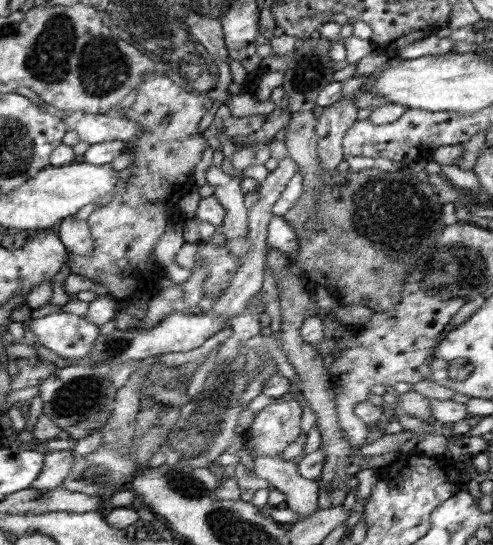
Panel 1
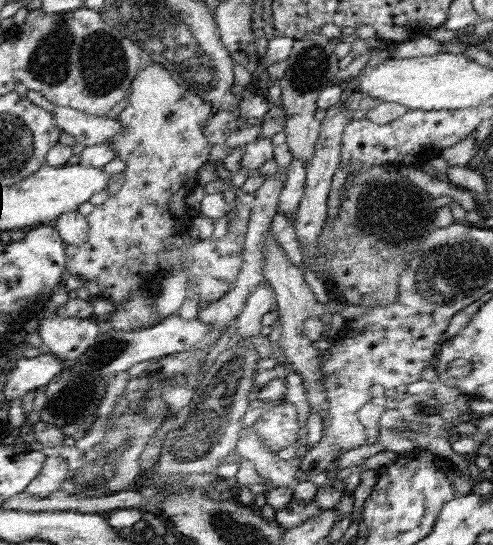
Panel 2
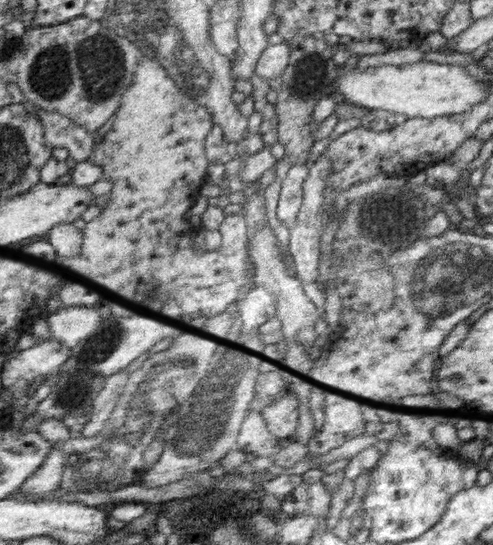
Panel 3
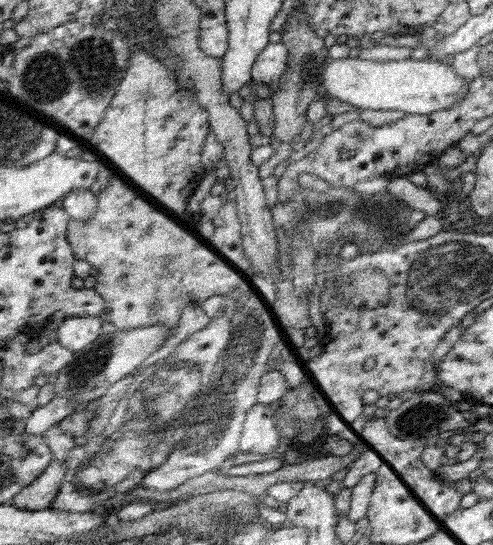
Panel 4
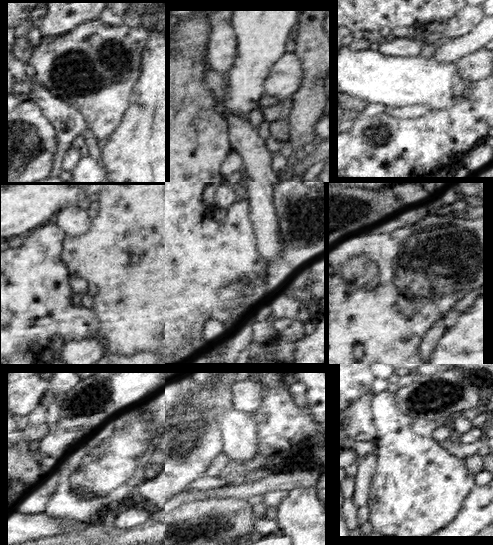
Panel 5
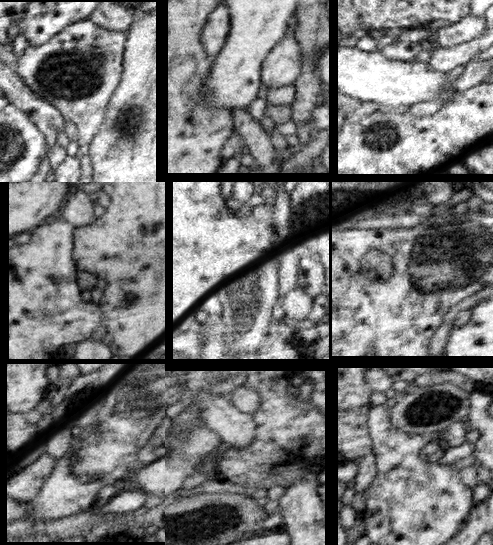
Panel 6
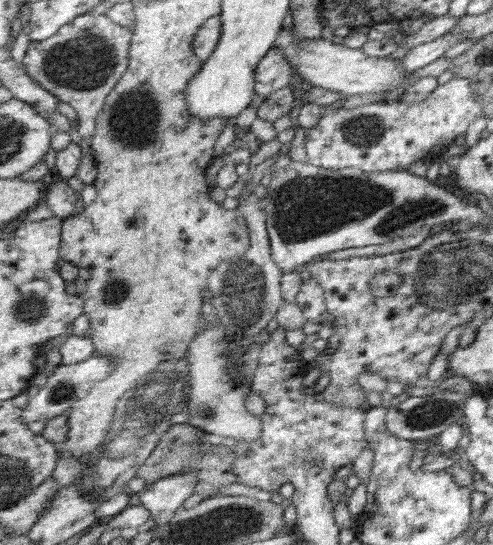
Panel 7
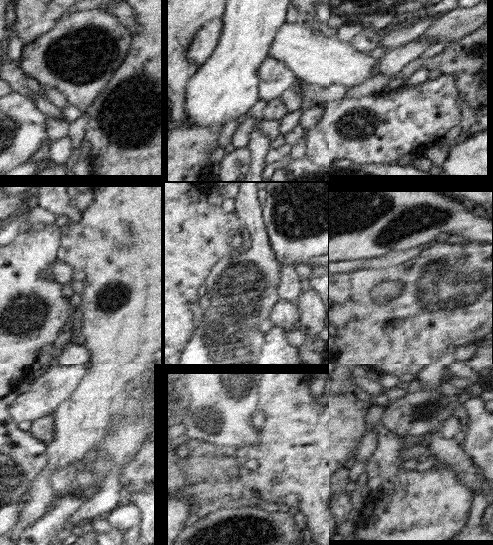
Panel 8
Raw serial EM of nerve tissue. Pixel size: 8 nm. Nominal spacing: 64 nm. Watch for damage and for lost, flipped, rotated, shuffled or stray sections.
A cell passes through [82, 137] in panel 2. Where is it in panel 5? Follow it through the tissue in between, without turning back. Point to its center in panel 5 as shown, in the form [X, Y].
[69, 121]

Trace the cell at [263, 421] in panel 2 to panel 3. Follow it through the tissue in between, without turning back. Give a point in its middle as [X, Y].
[282, 417]

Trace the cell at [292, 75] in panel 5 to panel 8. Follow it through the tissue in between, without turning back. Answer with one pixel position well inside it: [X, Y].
[274, 78]

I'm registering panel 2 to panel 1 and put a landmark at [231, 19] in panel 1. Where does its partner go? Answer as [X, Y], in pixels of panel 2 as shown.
[231, 19]

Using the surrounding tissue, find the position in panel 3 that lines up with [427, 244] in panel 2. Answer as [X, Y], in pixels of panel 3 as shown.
[425, 251]

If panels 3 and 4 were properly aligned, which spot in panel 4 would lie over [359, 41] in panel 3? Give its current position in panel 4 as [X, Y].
[357, 39]

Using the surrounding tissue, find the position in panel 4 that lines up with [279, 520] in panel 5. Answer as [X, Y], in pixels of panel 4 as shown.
[291, 512]

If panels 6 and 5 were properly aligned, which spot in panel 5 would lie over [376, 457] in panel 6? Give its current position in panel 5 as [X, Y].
[378, 444]

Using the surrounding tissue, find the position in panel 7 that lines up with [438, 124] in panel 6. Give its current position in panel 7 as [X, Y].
[420, 118]

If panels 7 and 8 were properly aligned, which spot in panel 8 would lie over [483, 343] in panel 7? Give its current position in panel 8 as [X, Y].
[482, 352]

